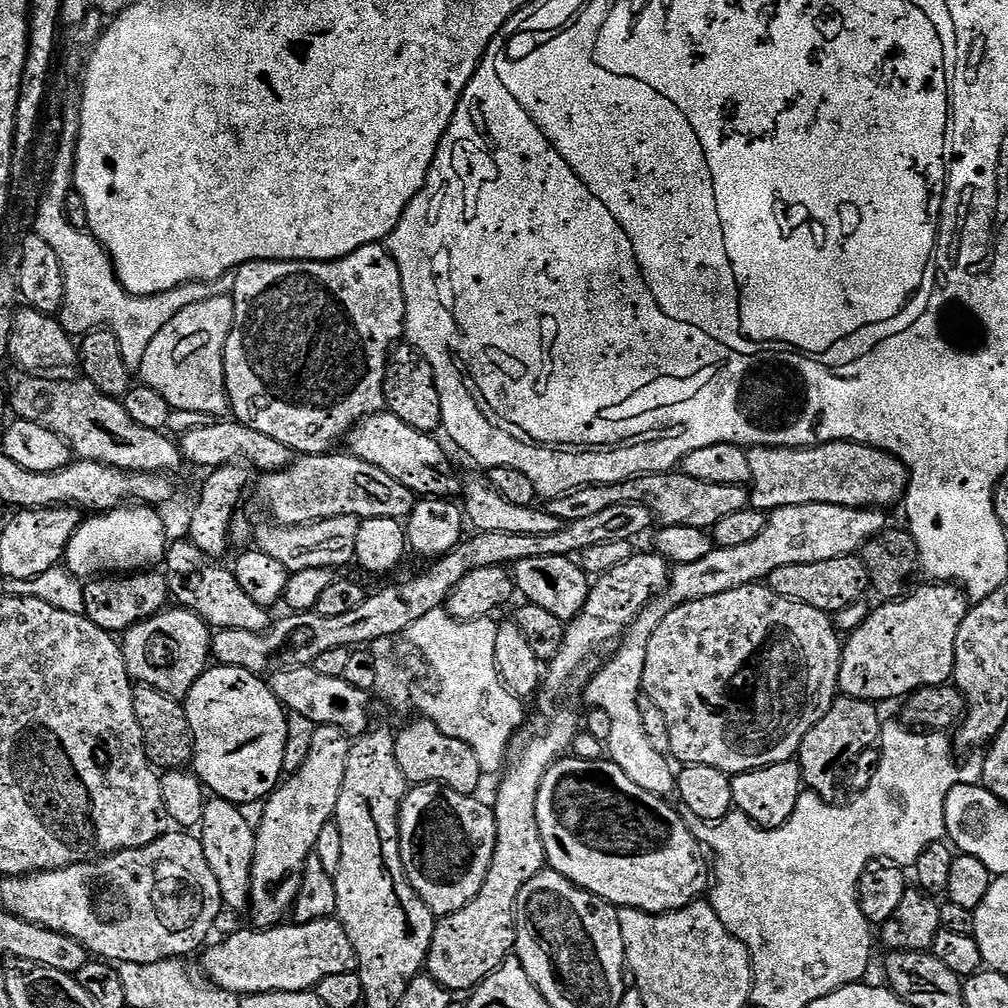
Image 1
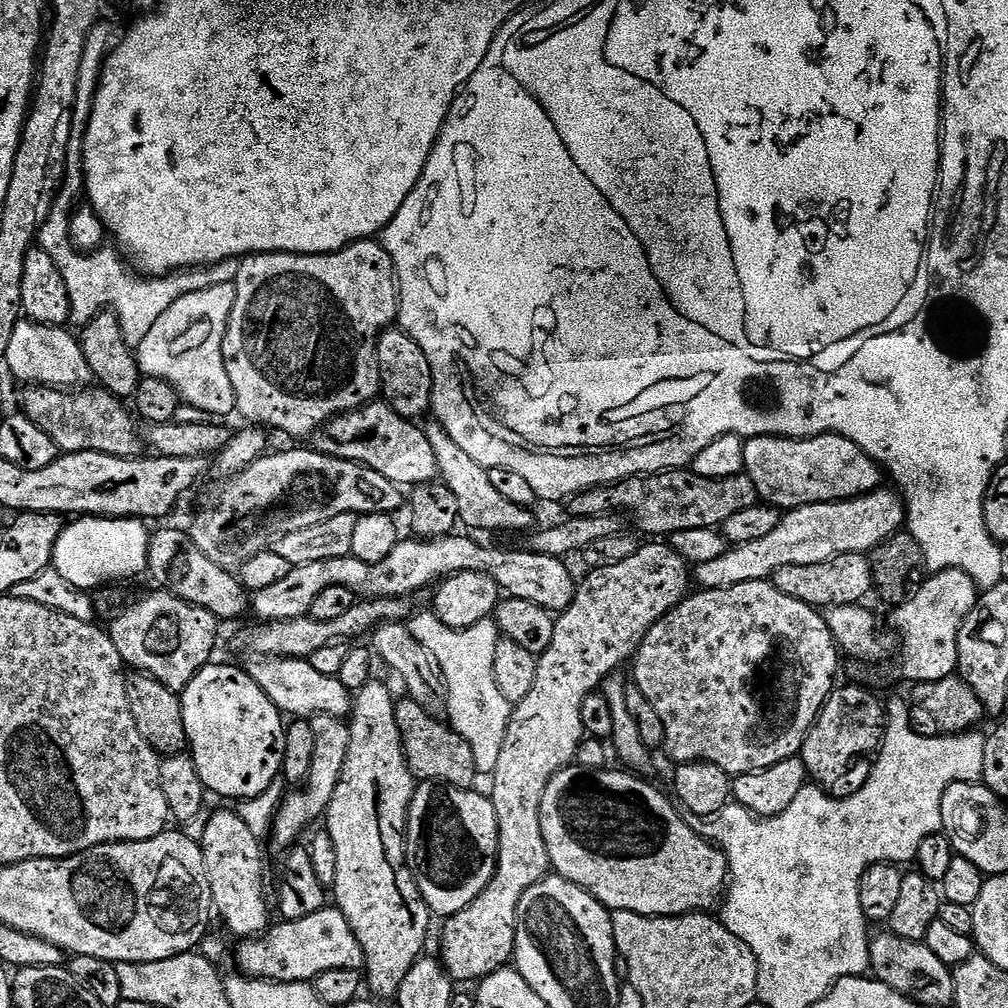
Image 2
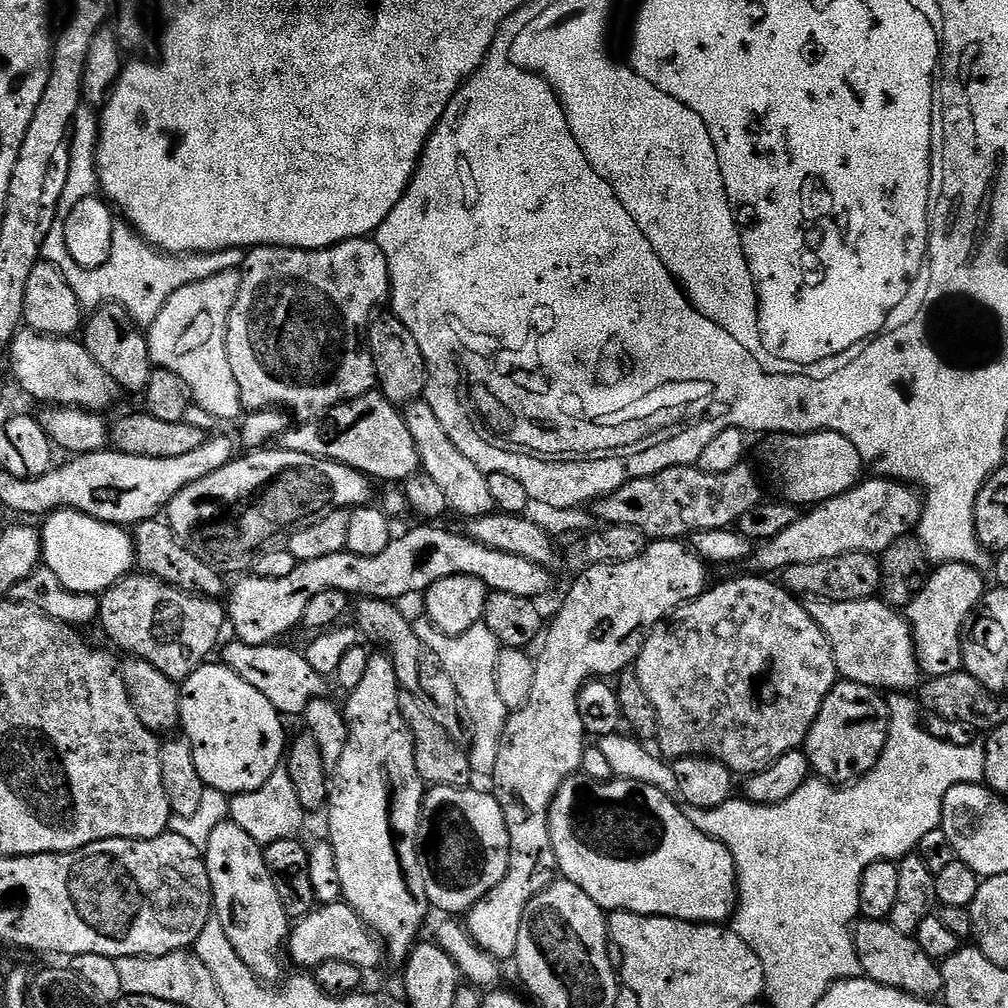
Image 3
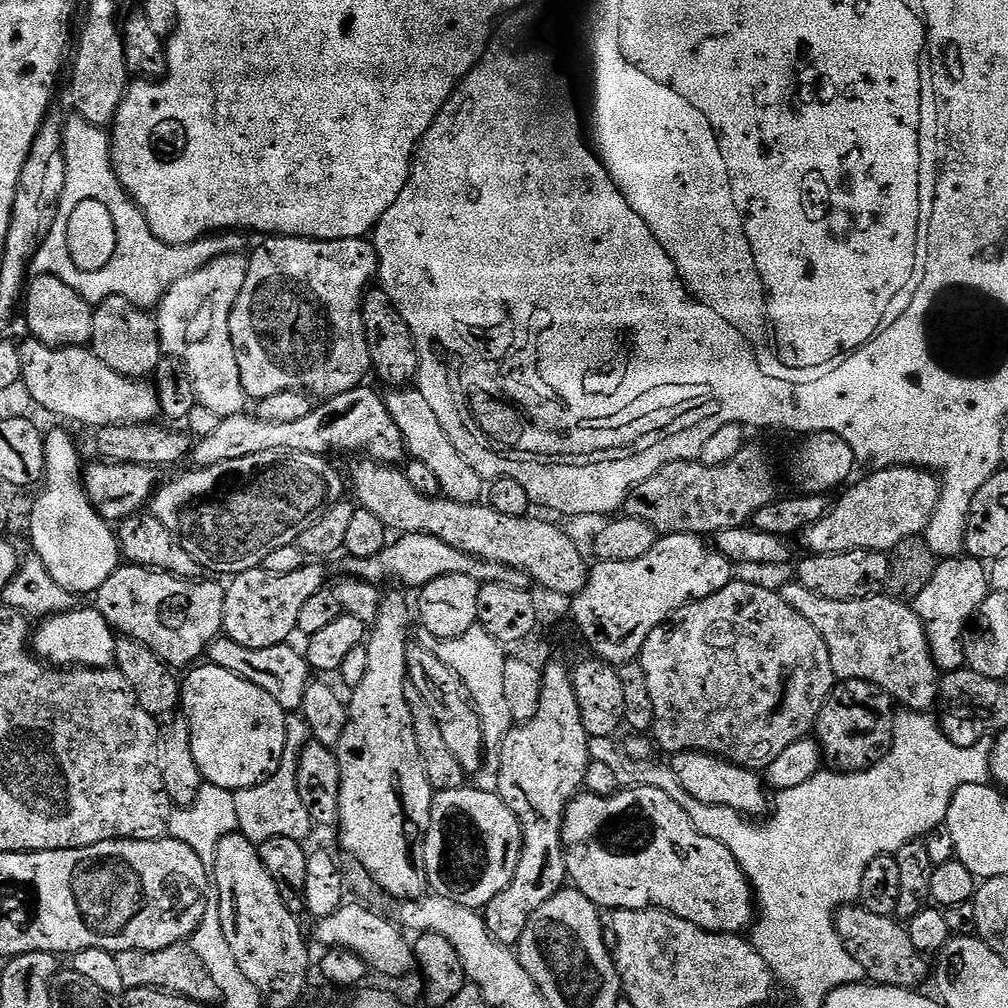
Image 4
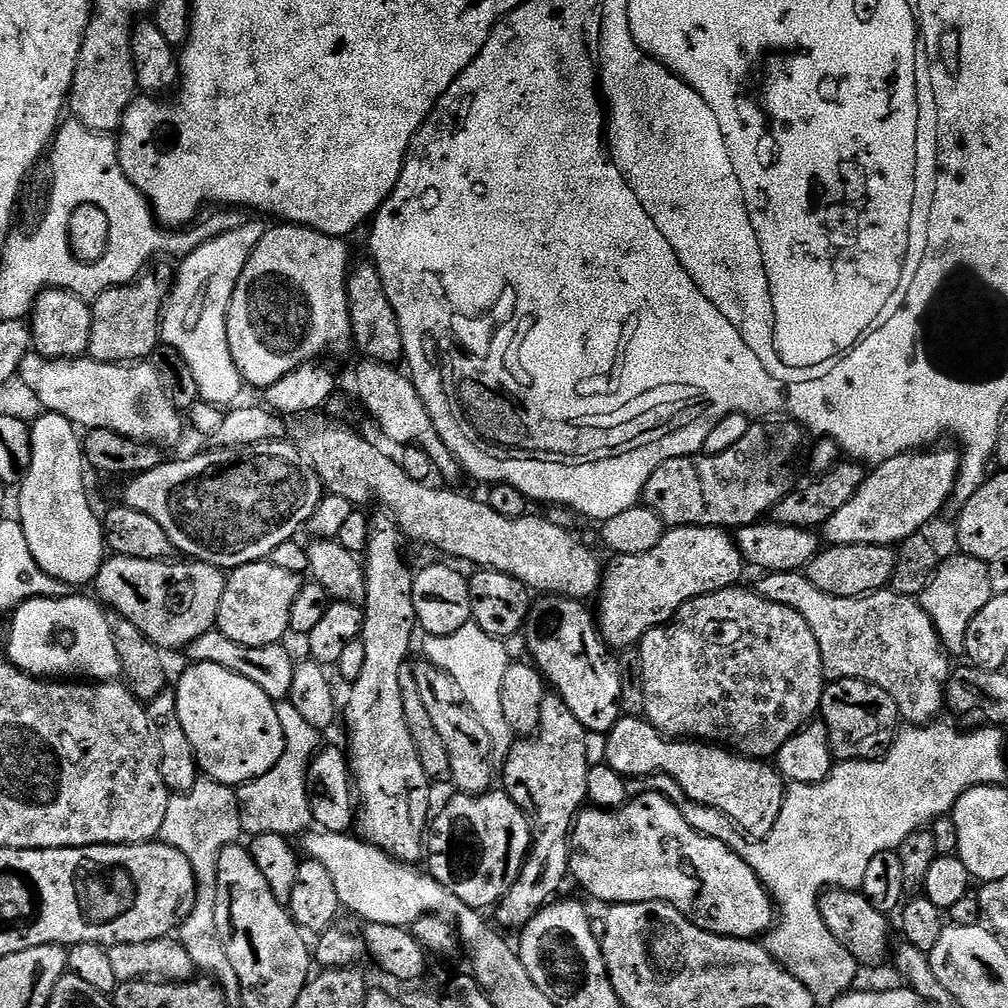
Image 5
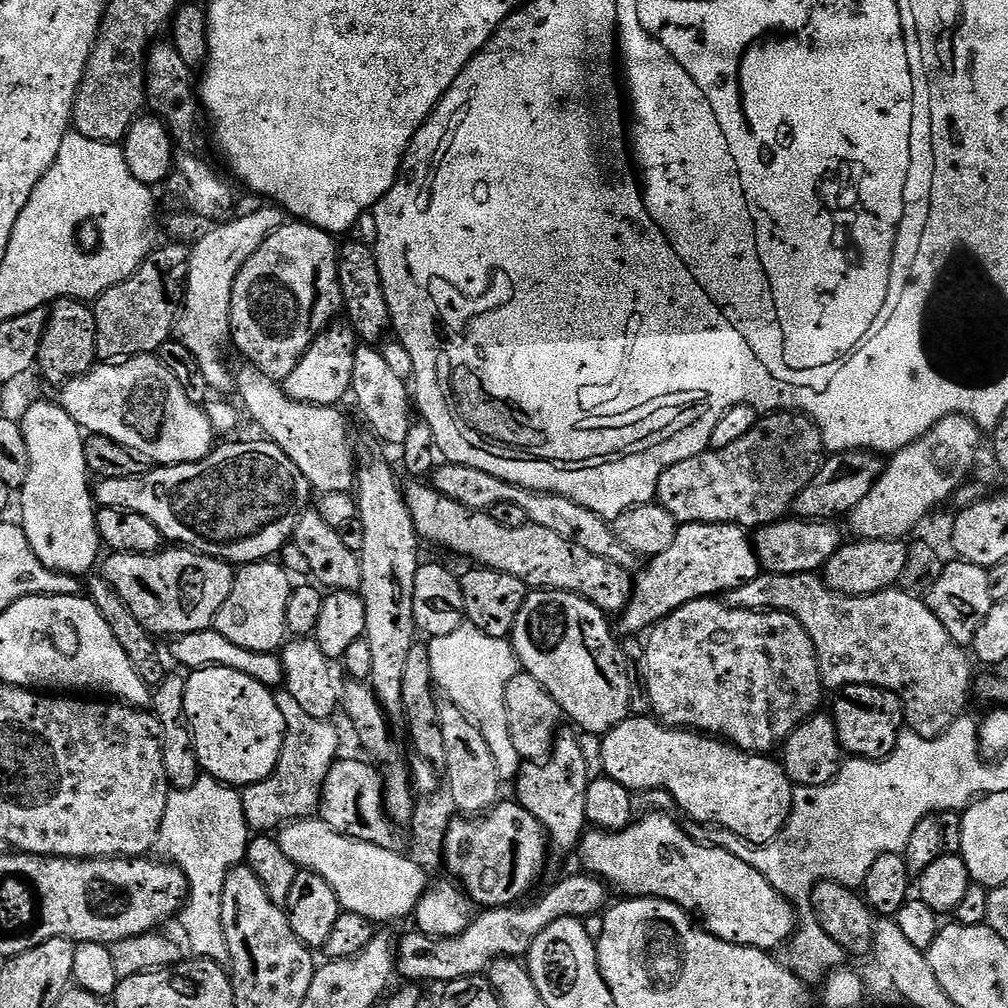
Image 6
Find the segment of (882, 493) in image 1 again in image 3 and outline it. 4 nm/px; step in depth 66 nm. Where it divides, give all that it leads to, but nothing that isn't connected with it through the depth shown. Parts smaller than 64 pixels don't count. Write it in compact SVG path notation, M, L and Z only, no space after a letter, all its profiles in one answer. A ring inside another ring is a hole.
M803 432L801 436L791 436L788 433L771 433L761 440L764 441L760 444L758 458L764 464L773 486L778 490L779 493L777 493L777 495L781 499L788 500L790 503L797 506L815 506L818 504L824 504L830 498L838 498L842 494L849 492L851 488L856 487L866 472L865 462L858 454L858 450L854 446L854 442L850 442L850 438L842 438L842 434L834 434L833 432Z

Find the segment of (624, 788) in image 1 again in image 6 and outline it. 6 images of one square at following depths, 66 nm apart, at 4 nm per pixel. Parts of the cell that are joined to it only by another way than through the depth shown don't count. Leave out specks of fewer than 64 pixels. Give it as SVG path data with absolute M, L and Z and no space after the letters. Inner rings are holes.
M650 812L646 816L633 819L628 827L620 831L601 831L588 830L581 836L578 845L578 853L580 852L580 864L585 873L589 876L595 876L607 882L613 889L621 888L623 895L628 898L651 898L654 900L668 900L672 904L676 904L683 912L688 913L693 920L697 921L704 931L709 932L711 936L722 938L722 942L730 942L738 946L746 946L747 948L763 948L765 950L776 950L779 946L787 945L791 940L793 932L798 927L798 913L792 905L778 890L774 890L774 886L770 886L770 882L766 882L766 878L762 874L758 874L758 870L754 870L754 866L750 866L746 862L742 862L742 858L738 858L734 854L730 854L725 848L713 848L710 844L699 844L694 838L690 838L687 831L683 827L672 821L671 815L663 812Z

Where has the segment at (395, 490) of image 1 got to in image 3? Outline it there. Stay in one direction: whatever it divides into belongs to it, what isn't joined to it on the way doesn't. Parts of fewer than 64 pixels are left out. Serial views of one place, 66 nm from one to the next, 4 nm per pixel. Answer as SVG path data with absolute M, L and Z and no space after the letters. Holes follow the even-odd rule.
M272 446L267 450L252 450L247 454L249 456L241 455L226 466L214 470L214 474L206 474L206 478L190 482L171 500L166 509L166 523L172 527L174 534L189 550L198 554L202 562L217 570L243 573L249 567L250 558L265 551L273 542L279 541L276 540L279 536L284 538L306 526L314 526L314 522L322 522L326 514L335 512L337 508L351 510L373 503L373 481L363 472L345 464L323 460L310 454L285 452L279 446Z

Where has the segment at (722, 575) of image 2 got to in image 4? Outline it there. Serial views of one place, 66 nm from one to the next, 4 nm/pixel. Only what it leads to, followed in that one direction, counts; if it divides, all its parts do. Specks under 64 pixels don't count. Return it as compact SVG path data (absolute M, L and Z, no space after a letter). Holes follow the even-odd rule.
M887 468L881 472L869 471L865 476L868 477L857 479L821 520L802 533L809 553L834 554L865 548L888 554L902 538L921 535L928 527L940 497L937 473L922 468Z

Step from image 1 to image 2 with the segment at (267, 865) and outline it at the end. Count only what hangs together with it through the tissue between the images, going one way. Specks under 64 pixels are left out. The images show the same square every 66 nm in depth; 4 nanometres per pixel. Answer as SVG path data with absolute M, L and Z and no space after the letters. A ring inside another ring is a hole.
M315 715L311 717L311 729L314 730L314 759L311 763L311 774L308 776L306 786L297 787L289 791L272 823L270 843L279 850L287 850L297 843L296 840L308 828L311 820L316 820L325 815L334 798L334 790L344 772L346 753L352 736L349 734L349 723L341 717L332 715Z

